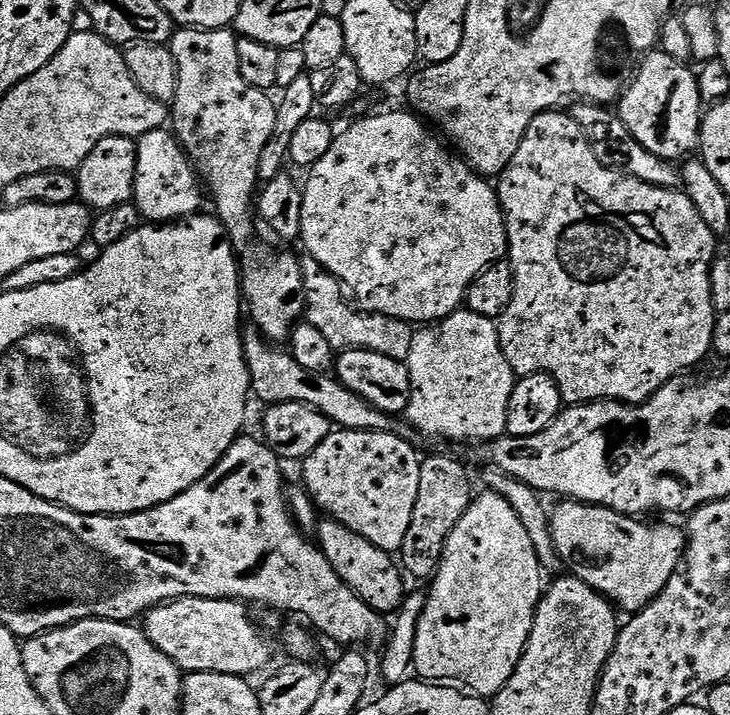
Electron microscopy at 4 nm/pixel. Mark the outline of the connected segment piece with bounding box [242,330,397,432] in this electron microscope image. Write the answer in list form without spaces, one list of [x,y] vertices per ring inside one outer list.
[[[250,330],[243,335],[244,358],[251,376],[251,393],[266,406],[274,404],[306,404],[316,408],[327,419],[347,431],[393,432],[397,429],[395,417],[368,404],[354,395],[347,385],[328,374],[303,370],[287,351],[278,352],[269,346],[259,332]]]

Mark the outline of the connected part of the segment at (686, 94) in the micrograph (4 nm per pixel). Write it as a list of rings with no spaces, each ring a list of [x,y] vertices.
[[[656,48],[652,49],[639,61],[633,81],[621,93],[616,104],[624,130],[629,132],[644,149],[650,150],[652,156],[660,159],[664,152],[660,152],[660,144],[652,144],[652,140],[658,137],[664,140],[658,133],[662,115],[668,108],[702,108],[698,82],[686,67],[688,66],[685,63],[667,53]]]

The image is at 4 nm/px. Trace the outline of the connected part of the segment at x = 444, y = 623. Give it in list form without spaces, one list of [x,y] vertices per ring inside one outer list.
[[[515,508],[508,512],[508,524],[512,524],[512,528],[508,528],[508,540],[492,540],[492,536],[488,536],[488,540],[468,540],[468,528],[464,528],[464,536],[460,536],[460,532],[451,532],[448,539],[444,541],[442,555],[435,565],[434,575],[428,584],[432,585],[428,588],[424,608],[420,612],[420,617],[416,619],[412,663],[415,675],[419,679],[425,682],[451,682],[453,685],[463,686],[469,693],[475,694],[477,697],[488,696],[487,698],[494,698],[508,685],[508,679],[514,674],[516,663],[520,661],[520,656],[528,644],[528,635],[532,633],[532,621],[536,619],[536,606],[542,595],[542,587],[540,588],[540,563],[542,560],[536,547],[530,542],[530,534],[522,526],[520,516]]]

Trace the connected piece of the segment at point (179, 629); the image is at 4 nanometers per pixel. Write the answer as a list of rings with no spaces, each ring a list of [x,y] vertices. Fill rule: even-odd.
[[[184,596],[181,600],[169,600],[143,613],[142,631],[166,658],[176,663],[181,673],[221,672],[224,675],[247,677],[247,672],[256,672],[272,656],[272,648],[264,641],[264,636],[252,625],[250,617],[244,613],[245,605],[235,600],[221,598],[210,600],[206,596]]]

